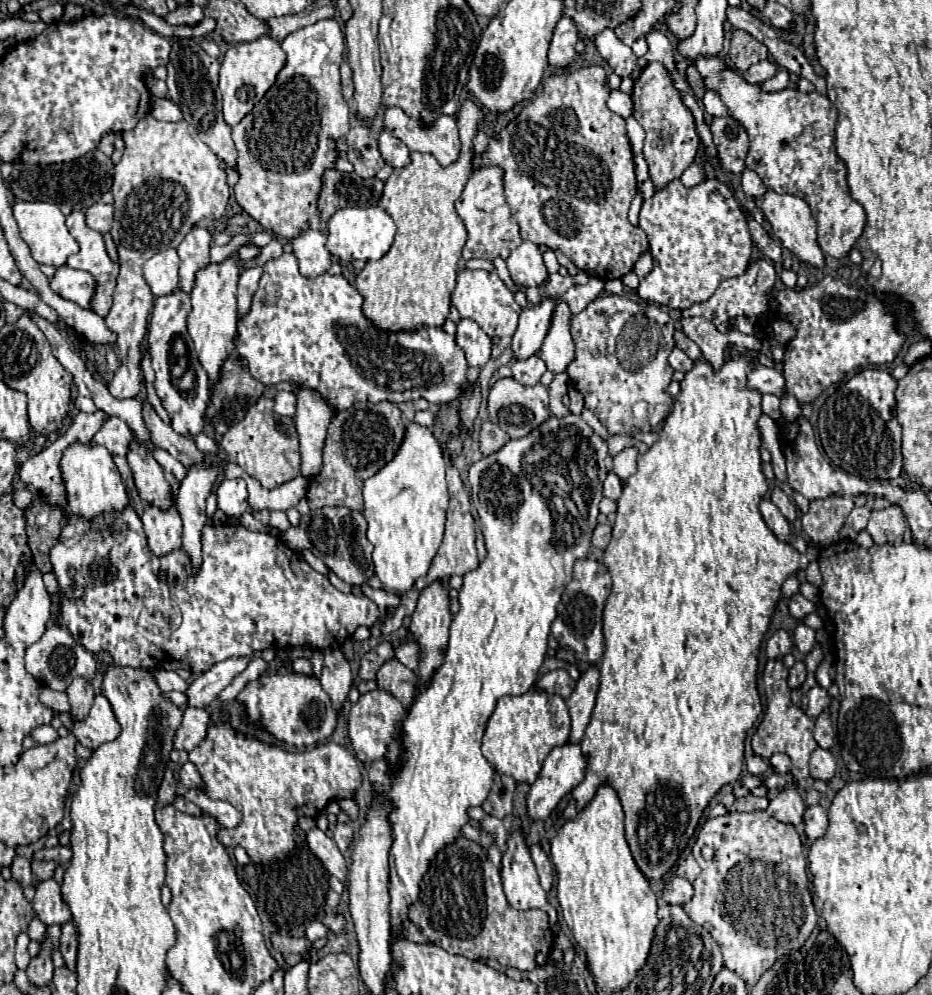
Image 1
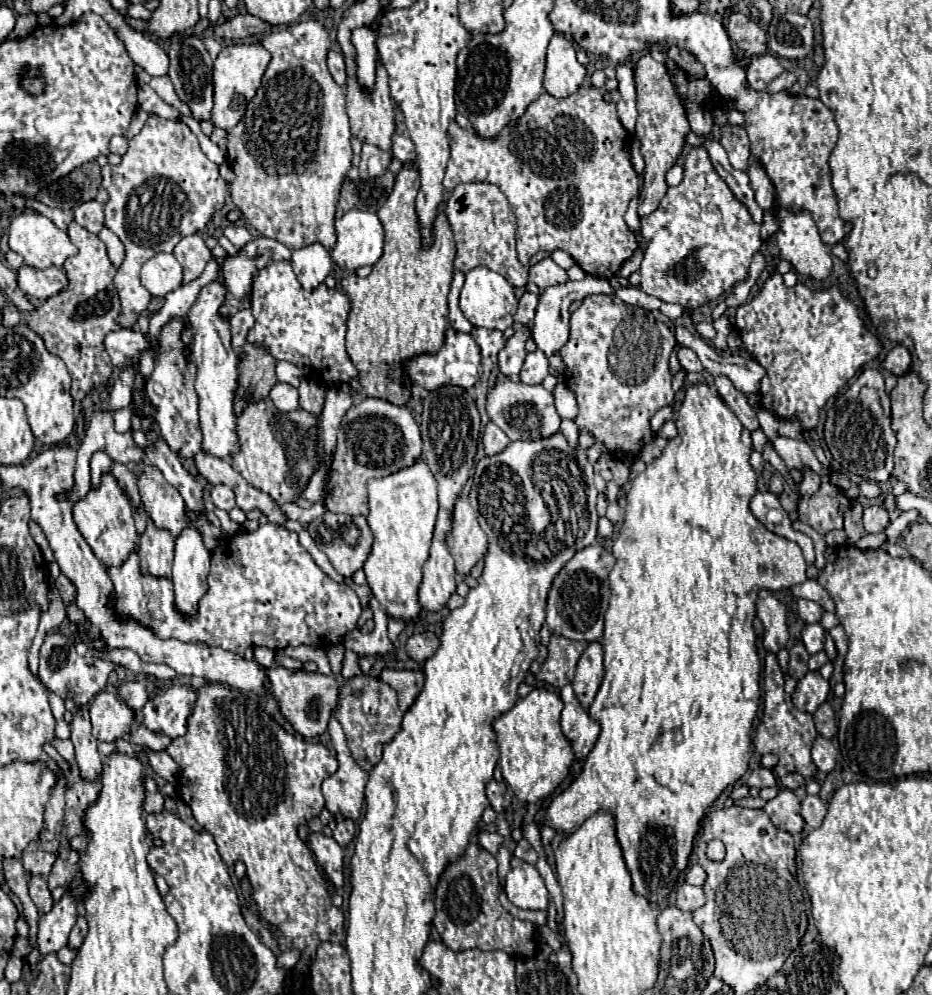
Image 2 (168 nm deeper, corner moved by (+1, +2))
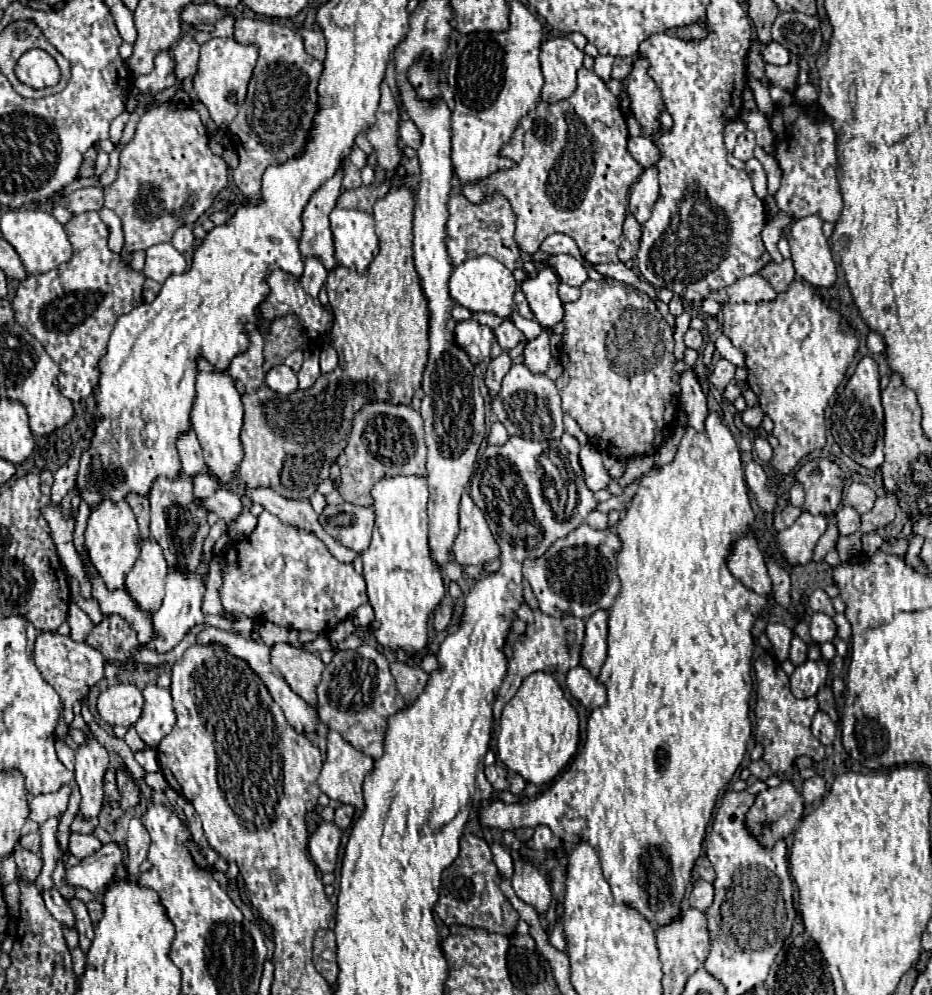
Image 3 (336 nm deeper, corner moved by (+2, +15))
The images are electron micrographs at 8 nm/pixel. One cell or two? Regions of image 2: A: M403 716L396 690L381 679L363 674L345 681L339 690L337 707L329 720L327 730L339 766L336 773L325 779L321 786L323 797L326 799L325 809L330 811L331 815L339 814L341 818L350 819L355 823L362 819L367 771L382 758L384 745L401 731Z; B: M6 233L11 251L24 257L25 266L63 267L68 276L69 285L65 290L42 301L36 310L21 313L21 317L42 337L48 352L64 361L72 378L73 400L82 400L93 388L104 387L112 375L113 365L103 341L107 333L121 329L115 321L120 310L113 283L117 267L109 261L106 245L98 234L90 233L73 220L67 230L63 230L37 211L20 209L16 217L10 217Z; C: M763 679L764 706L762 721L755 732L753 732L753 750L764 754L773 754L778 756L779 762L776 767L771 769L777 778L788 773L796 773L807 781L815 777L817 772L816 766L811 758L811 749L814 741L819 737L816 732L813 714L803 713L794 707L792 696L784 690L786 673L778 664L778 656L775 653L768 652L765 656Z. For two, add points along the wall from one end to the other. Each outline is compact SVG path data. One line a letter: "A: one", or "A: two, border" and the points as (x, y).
A: two, border (333, 715), (342, 727), (351, 758), (366, 771)
B: two, border (67, 230), (69, 240), (76, 248), (76, 251), (62, 264), (63, 266)
C: one

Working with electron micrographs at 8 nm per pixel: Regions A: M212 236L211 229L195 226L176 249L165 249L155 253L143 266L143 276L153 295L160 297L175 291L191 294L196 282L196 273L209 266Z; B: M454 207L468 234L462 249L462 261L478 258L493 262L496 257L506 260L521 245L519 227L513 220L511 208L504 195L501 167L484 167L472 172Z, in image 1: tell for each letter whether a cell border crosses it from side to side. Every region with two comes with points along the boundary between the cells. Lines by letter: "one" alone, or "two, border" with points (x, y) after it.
A: two, border (176, 249), (179, 268), (177, 272), (178, 282), (175, 290)
B: one

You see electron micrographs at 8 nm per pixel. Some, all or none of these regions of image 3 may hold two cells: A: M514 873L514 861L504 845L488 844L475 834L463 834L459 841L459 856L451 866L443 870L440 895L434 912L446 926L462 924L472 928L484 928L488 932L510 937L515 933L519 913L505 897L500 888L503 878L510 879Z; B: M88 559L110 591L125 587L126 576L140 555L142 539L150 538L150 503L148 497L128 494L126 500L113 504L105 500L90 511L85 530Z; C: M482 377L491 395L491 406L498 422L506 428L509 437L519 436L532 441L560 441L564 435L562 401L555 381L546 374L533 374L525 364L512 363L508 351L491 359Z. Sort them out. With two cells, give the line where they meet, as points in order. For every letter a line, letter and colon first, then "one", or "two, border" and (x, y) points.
A: two, border (490, 844), (493, 863), (498, 873), (503, 877)
B: two, border (126, 500), (135, 518), (141, 539)
C: two, border (512, 363), (502, 377), (496, 396), (491, 398)

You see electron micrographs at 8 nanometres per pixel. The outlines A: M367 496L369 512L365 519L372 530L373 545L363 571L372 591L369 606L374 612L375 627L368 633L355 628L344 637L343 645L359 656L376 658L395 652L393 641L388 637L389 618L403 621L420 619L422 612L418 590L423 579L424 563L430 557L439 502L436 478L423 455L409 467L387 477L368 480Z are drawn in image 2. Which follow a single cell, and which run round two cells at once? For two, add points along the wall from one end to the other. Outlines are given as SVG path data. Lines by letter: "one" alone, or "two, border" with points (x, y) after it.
A: two, border (373, 593), (373, 596), (388, 618)

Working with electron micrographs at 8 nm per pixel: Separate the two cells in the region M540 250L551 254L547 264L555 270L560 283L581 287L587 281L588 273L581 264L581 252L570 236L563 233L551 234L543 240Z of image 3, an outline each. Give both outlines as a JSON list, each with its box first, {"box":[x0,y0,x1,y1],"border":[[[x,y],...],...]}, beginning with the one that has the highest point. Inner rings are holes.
[{"box":[540,233,582,261],"border":[[[563,233],[551,234],[541,243],[540,250],[551,255],[567,254],[582,261],[581,252],[577,243],[570,236]]]},{"box":[547,254,588,287],"border":[[[567,254],[551,255],[547,264],[555,270],[560,283],[581,287],[588,279],[587,270],[580,260]]]}]

